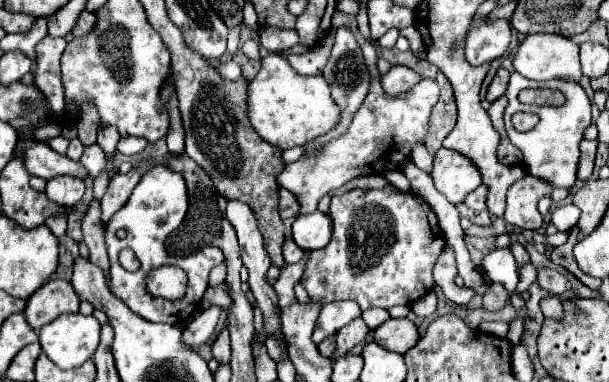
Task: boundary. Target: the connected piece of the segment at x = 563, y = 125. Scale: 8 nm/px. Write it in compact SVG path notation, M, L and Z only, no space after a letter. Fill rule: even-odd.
M514 72L510 76L510 82L508 82L508 88L506 88L506 98L508 98L508 106L504 110L506 132L508 132L510 142L522 150L526 172L536 176L536 178L550 182L554 188L570 190L576 184L576 170L578 170L578 160L580 160L580 142L584 140L584 130L592 122L590 120L590 100L588 100L586 92L576 82L568 82L568 80L537 82L528 80L528 78L520 76L518 72ZM524 88L556 88L556 90L562 90L562 94L566 96L566 102L562 106L522 104L518 100L518 94ZM516 112L534 112L534 114L538 114L540 122L530 132L516 132L512 122L510 122L510 118Z

